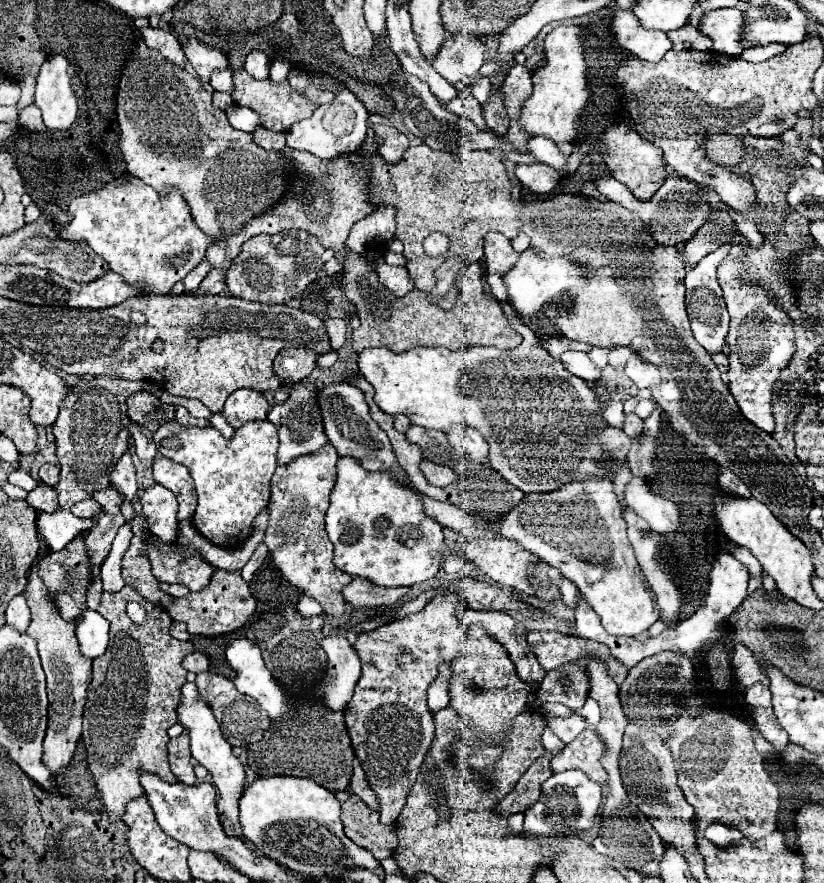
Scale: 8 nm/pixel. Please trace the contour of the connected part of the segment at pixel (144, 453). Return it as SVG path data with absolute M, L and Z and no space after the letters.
M134 424L130 430L132 430L134 444L136 444L136 454L138 454L142 460L154 460L154 456L156 456L156 446L154 446L154 442L150 442L146 436L142 436L136 424Z

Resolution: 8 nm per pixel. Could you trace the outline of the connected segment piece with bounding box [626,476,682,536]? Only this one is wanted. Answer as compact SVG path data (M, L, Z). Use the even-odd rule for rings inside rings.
M636 476L632 478L632 482L626 490L626 504L640 518L644 518L652 530L662 532L666 536L672 536L682 524L680 508L672 500L652 494L649 483L636 478Z

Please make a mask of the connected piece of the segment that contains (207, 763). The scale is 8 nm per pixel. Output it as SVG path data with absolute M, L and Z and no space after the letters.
M186 682L182 686L182 696L180 696L180 704L178 704L176 712L178 712L178 724L182 724L182 728L190 736L192 756L212 774L214 786L220 792L220 798L216 802L218 804L218 812L220 812L220 822L224 824L224 828L226 828L226 832L230 836L242 838L240 824L238 824L238 798L242 796L242 790L244 790L244 784L246 784L246 774L244 774L244 768L242 768L240 760L232 754L232 746L222 736L220 726L218 726L218 722L214 718L214 712L210 710L208 702L202 700L202 696L200 696L200 692L198 692L194 682Z

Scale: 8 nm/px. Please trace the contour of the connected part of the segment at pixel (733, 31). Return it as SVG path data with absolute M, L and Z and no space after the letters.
M720 8L700 18L702 34L714 40L720 54L740 56L744 52L744 12L740 8Z

